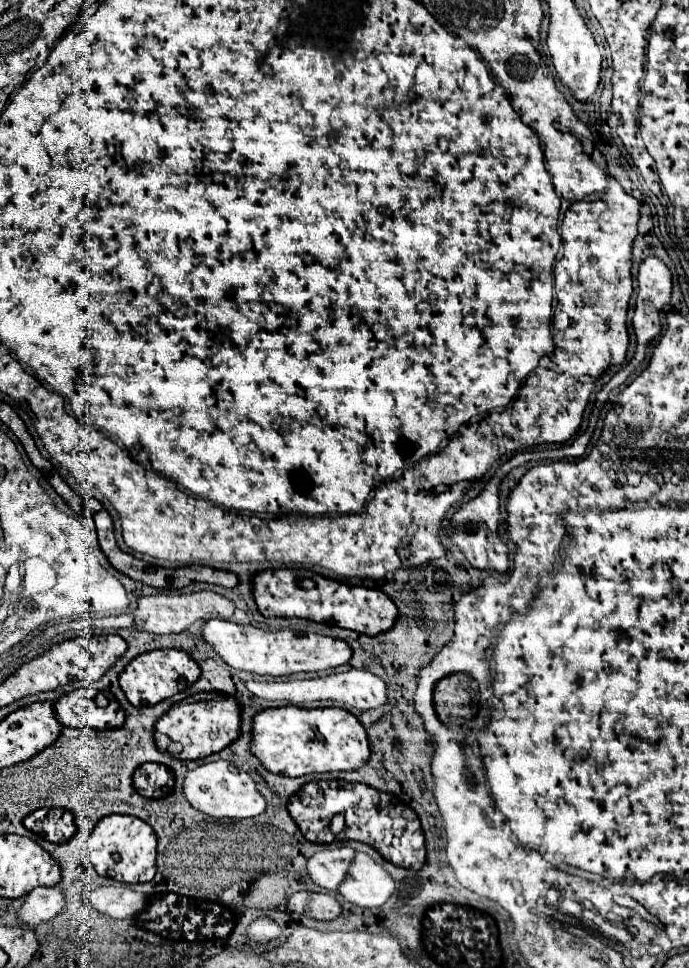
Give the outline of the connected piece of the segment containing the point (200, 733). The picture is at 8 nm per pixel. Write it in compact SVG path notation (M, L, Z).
M195 694L175 702L157 722L153 730L155 746L159 752L171 754L179 760L197 760L215 754L229 746L239 736L239 704L227 694Z

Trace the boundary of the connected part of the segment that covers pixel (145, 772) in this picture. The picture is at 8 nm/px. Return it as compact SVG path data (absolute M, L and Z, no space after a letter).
M147 762L135 770L133 788L145 798L165 798L173 790L173 774L167 766Z

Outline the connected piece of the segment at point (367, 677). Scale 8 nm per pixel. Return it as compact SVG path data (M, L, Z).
M349 670L341 674L329 674L323 678L311 678L311 680L269 680L269 682L245 682L247 690L265 700L283 700L287 704L307 704L307 702L339 702L345 706L353 706L357 710L371 710L377 706L383 706L387 702L387 688L385 682L367 672L367 670Z

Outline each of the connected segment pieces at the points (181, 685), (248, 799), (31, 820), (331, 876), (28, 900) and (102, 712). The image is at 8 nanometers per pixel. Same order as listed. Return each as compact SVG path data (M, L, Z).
M151 650L133 658L125 670L119 674L119 686L127 700L133 706L149 706L157 704L177 692L187 690L193 682L197 682L201 670L193 662L193 658L183 650Z
M225 760L207 762L187 772L183 782L183 794L195 810L213 818L251 818L259 816L265 808L265 800L257 792L251 776Z
M41 808L24 819L24 826L49 842L67 842L75 834L73 814L63 808Z
M347 846L321 850L309 858L307 874L317 886L327 890L337 890L339 882L347 874L347 864L351 864L353 856L355 856L355 850Z
M59 886L53 888L35 888L25 896L23 906L17 912L19 924L23 928L35 928L41 922L47 922L55 918L65 906L63 892L59 892Z
M77 688L61 696L55 704L55 718L61 726L107 730L123 726L123 708L117 700L105 700L105 692L85 694L85 688Z

